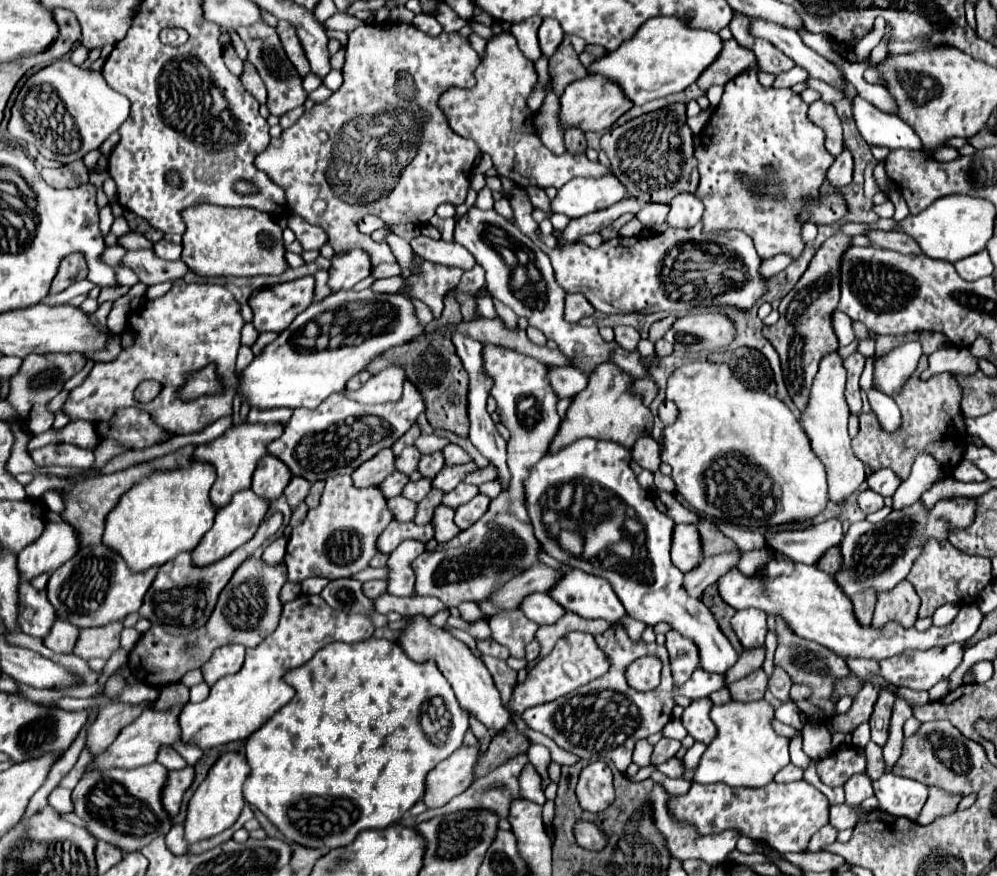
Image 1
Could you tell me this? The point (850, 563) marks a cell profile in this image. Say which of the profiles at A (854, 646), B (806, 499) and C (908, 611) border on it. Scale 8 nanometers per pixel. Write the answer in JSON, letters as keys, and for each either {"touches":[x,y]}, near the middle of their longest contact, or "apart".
{"A":{"touches":[839,587]},"B":"apart","C":{"touches":[892,588]}}

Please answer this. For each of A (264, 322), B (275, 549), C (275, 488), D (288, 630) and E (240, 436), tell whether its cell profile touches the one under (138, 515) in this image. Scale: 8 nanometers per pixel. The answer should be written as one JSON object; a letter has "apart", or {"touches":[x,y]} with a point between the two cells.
{"A":"apart","B":"apart","C":"apart","D":"apart","E":{"touches":[214,480]}}

